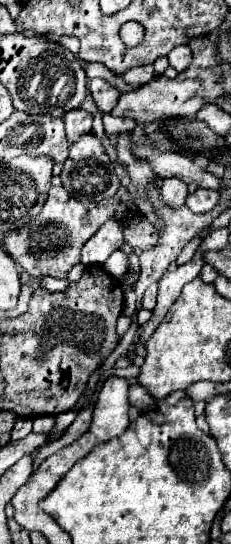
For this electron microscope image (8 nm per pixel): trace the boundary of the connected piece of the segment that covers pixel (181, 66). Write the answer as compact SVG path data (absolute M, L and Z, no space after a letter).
M177 46L177 48L173 48L173 52L169 54L169 64L171 64L177 72L183 72L183 70L189 68L191 58L193 58L193 54L191 54L191 48L189 48L189 46Z

